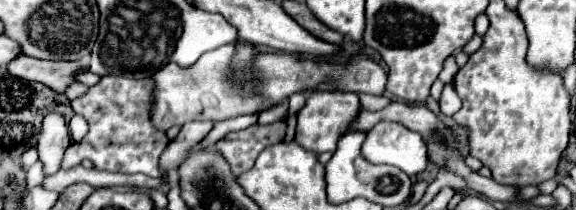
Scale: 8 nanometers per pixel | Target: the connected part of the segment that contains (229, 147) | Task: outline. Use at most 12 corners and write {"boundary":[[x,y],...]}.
{"boundary":[[286,123],[250,125],[216,143],[232,171],[254,167],[262,149],[282,141]]}

